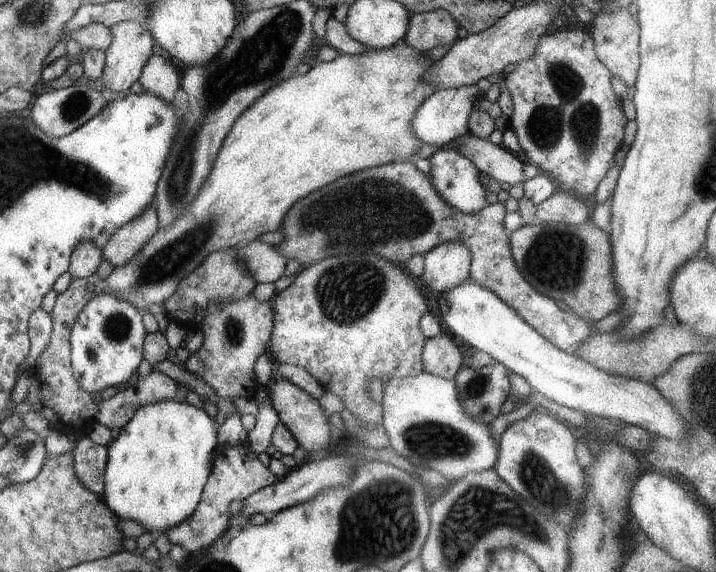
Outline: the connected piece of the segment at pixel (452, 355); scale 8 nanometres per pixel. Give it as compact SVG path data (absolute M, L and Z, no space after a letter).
M442 332L425 342L422 355L424 371L454 380L455 374L464 366L463 355L454 340Z

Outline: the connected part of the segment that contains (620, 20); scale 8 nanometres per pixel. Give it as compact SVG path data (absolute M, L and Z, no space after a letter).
M628 9L616 10L613 13L602 13L595 16L592 25L592 38L595 42L596 56L608 67L613 76L620 78L622 82L632 90L637 79L639 63L639 36L640 25L634 19Z

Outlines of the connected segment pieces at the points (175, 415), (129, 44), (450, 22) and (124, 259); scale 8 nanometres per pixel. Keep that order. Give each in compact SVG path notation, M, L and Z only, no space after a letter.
M165 400L138 407L130 422L121 428L119 436L107 446L102 495L109 509L122 520L136 520L154 536L168 532L192 516L200 502L213 460L220 450L217 444L220 421L220 417L212 420L205 410L198 410L186 402Z
M121 20L109 29L113 34L113 43L105 50L105 63L102 74L99 76L103 89L110 89L113 93L128 93L129 88L139 80L146 61L152 55L154 38L145 25L131 20Z
M447 10L410 14L404 42L417 51L427 52L436 46L448 46L460 38L460 26Z
M154 199L144 212L118 228L102 248L104 260L113 268L126 266L130 259L159 231L157 202Z

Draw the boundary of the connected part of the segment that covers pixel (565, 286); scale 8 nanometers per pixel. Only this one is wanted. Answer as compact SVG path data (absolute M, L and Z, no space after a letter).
M591 220L579 225L564 223L534 222L520 227L510 235L512 256L518 265L520 274L544 296L553 298L558 303L565 302L572 312L590 321L602 320L609 313L618 309L618 291L612 274L613 260L610 258L612 245L608 233L597 228Z

